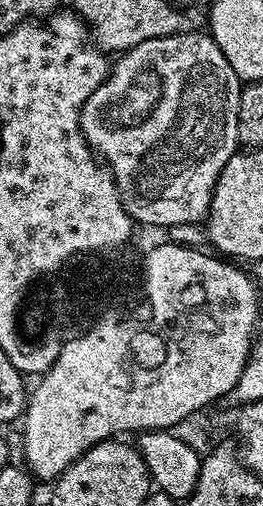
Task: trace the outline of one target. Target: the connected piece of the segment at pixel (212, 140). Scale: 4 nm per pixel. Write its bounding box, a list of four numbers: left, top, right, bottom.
[81,30,243,230]

